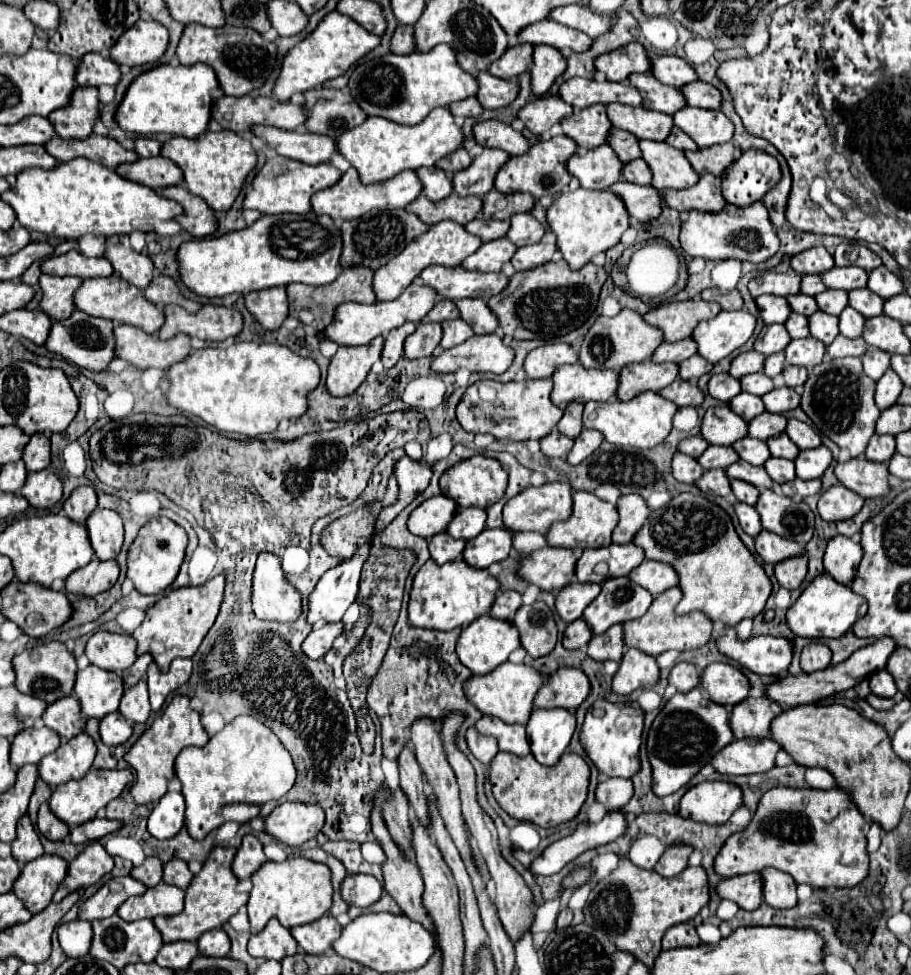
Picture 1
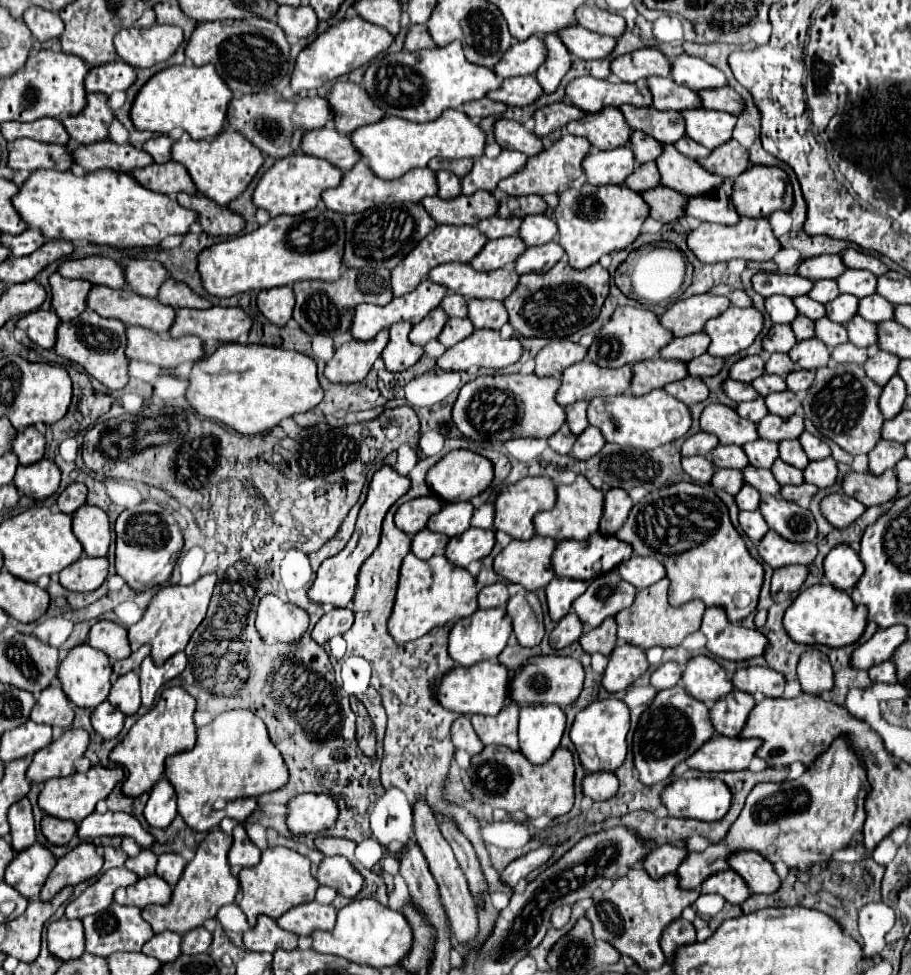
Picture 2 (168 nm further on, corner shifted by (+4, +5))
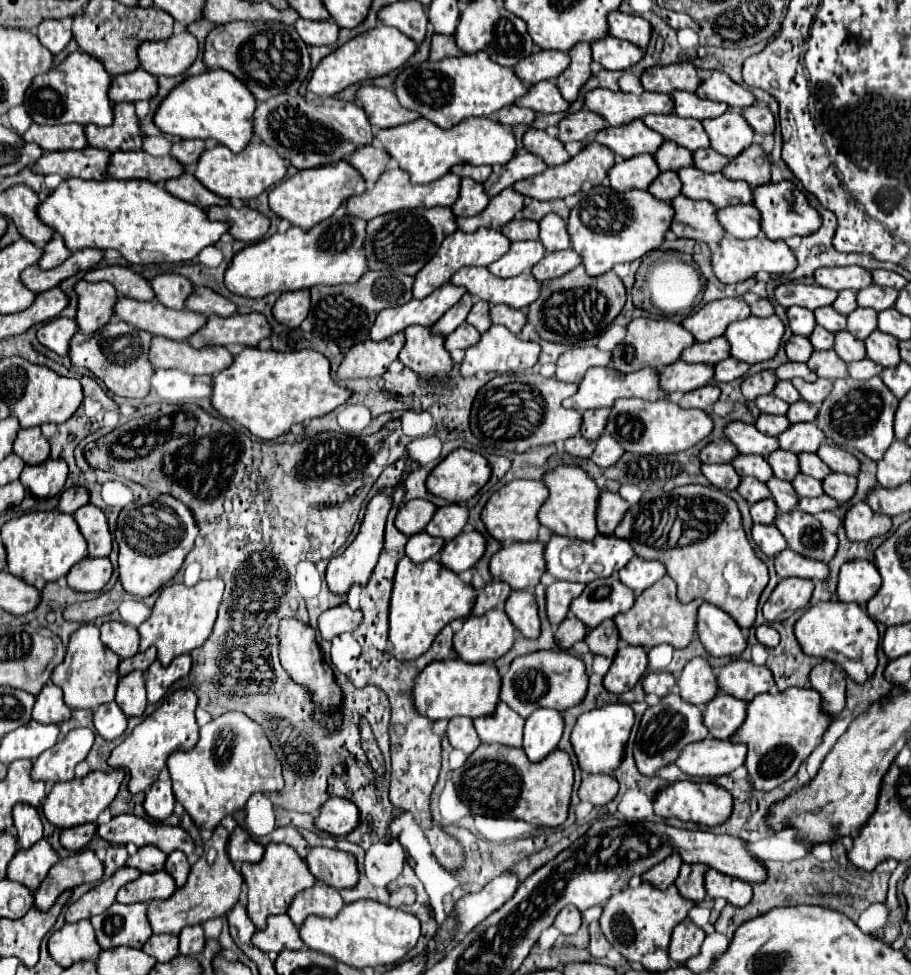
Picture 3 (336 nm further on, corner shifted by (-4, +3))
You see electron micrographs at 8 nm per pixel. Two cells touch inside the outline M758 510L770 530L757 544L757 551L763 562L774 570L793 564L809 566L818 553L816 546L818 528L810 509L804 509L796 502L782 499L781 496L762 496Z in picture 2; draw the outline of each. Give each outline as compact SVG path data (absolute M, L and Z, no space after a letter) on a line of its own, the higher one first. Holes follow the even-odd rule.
M762 496L758 510L769 530L778 533L784 540L796 544L816 542L818 528L810 509L804 509L781 496Z
M772 530L758 541L757 551L763 562L774 570L793 564L809 566L818 553L816 542L796 544L796 542L784 540L784 537Z

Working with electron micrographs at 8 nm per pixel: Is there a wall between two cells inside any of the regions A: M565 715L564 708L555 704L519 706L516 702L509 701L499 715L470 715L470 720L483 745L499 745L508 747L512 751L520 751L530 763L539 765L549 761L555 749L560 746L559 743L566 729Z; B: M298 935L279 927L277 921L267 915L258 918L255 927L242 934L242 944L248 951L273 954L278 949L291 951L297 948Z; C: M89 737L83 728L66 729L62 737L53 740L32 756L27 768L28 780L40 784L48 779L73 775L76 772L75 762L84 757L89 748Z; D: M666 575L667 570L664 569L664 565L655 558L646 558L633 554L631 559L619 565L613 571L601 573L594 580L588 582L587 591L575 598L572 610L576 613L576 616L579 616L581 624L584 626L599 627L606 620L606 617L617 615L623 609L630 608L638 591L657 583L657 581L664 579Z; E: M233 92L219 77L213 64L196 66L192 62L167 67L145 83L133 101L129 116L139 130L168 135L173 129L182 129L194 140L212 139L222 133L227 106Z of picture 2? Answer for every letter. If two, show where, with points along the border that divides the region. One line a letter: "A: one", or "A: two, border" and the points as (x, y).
A: two, border (520, 706), (517, 720), (517, 740), (520, 750)
B: one
C: one
D: two, border (616, 567), (618, 573), (638, 590)
E: one

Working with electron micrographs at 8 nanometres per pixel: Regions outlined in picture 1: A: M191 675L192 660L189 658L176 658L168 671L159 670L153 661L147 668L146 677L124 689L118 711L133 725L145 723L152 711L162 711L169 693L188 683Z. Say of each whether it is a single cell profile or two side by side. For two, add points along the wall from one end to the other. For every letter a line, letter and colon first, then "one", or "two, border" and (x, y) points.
A: two, border (146, 677), (149, 705), (152, 710)

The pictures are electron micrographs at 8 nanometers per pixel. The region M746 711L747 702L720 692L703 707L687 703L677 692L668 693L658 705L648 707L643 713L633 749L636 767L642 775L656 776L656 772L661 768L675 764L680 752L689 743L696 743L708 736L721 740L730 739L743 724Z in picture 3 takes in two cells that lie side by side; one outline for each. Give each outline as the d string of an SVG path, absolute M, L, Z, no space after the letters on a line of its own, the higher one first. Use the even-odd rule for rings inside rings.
M670 692L662 697L658 705L648 707L639 723L635 737L635 763L642 775L656 776L656 772L668 765L675 764L683 748L689 743L706 739L709 734L703 725L702 707L696 707L681 699L677 692Z
M718 692L702 707L703 725L714 739L728 740L739 730L746 717L747 702Z

